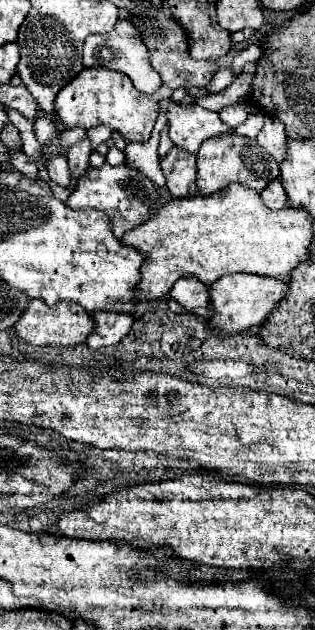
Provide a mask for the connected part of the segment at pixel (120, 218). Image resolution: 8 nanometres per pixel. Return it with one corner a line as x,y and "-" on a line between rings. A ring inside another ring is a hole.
105,162
101,168
89,168
87,174
77,180
77,188
71,192
65,204
69,204
73,210
75,208
77,210
85,210
85,208
103,210
113,220
115,236
123,238
125,232
147,222
153,210
159,210
161,206
165,206
165,202
171,202
171,200
173,198
169,196
167,188
155,186
153,180
143,176
139,170
133,170
125,164
111,166

